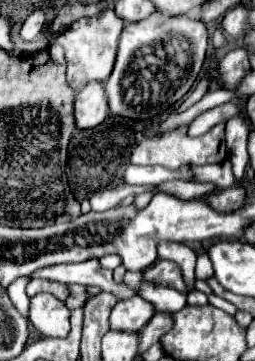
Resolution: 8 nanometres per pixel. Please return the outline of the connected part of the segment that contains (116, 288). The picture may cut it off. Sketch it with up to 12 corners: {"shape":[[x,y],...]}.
{"shape":[[96,259],[52,265],[32,273],[58,283],[80,283],[134,297],[136,289],[116,283]]}

